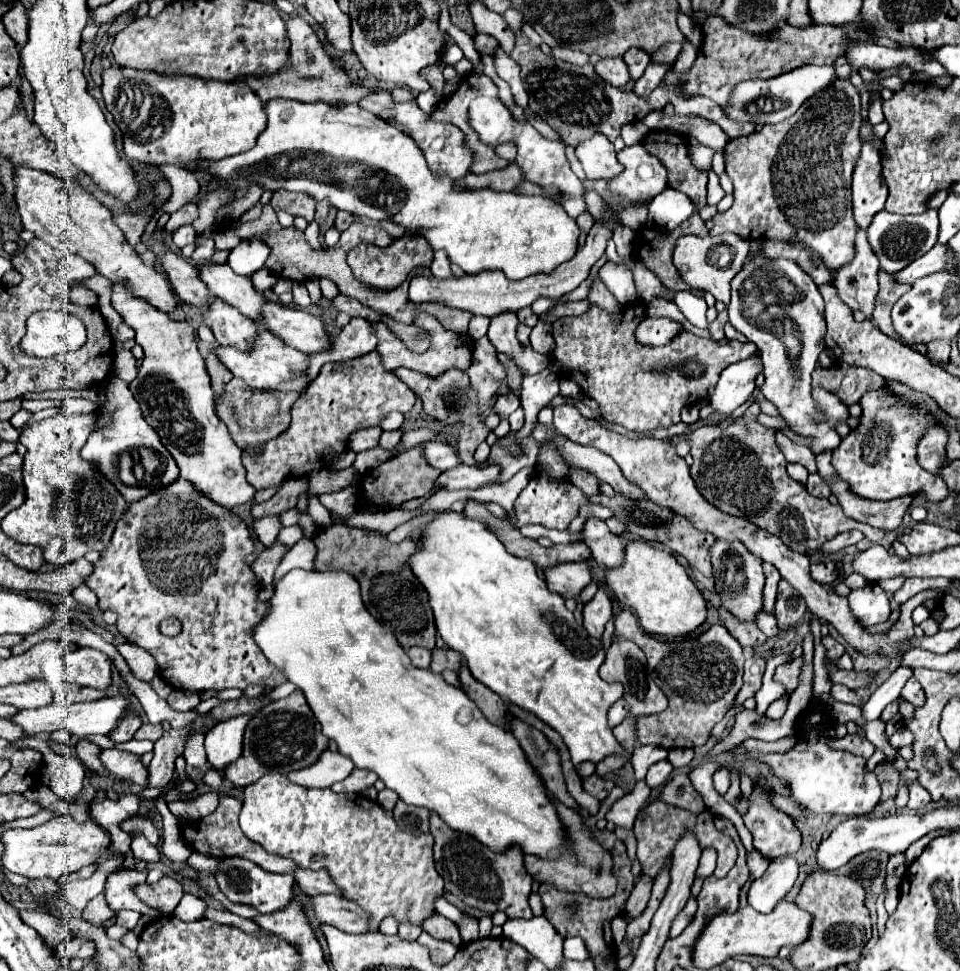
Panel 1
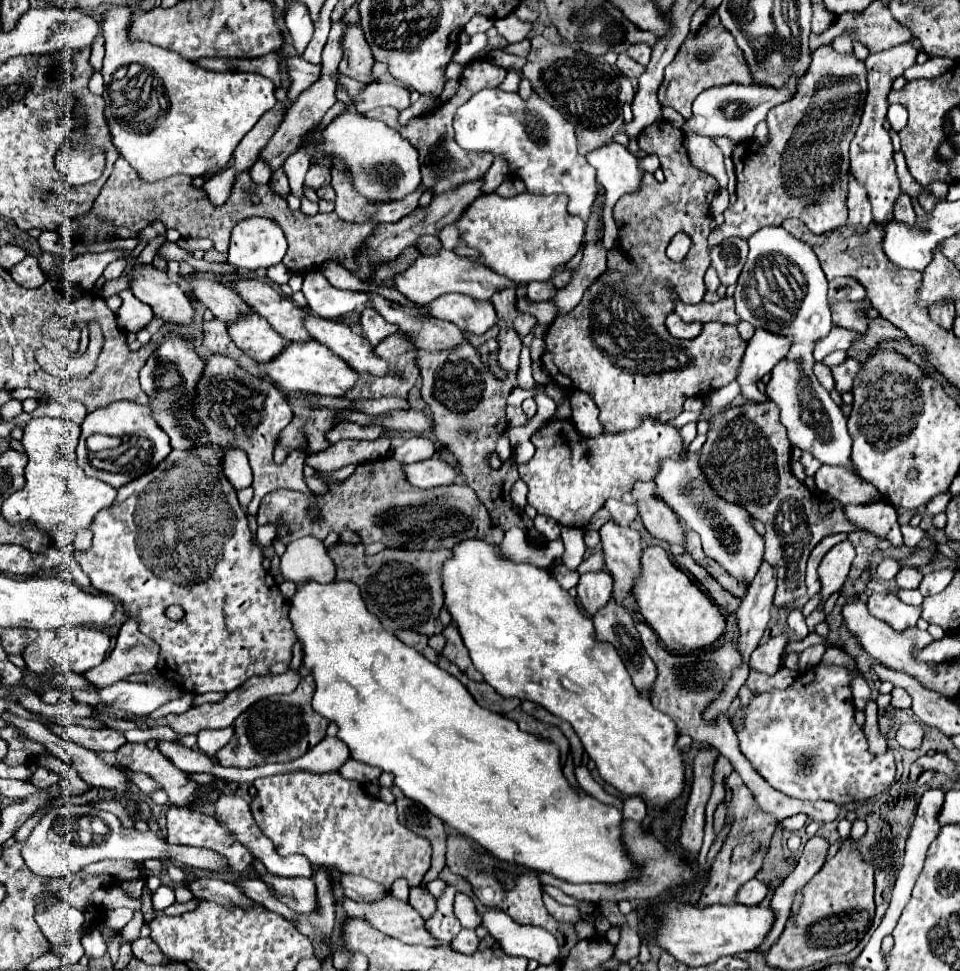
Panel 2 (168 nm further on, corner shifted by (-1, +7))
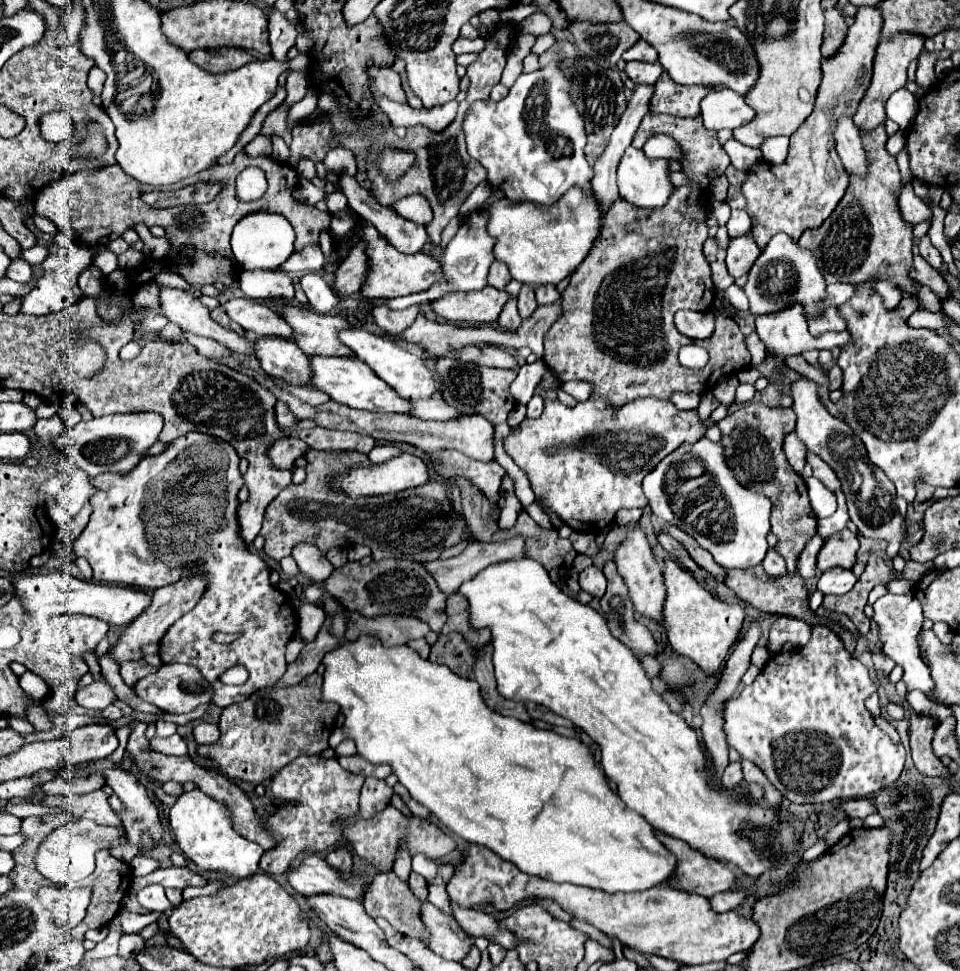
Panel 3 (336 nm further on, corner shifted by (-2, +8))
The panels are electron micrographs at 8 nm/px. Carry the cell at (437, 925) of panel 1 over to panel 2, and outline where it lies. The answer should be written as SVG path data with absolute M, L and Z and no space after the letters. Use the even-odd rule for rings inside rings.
M411 888L411 894L409 894L409 904L427 920L431 916L431 912L435 912L435 904L437 900L433 898L433 894L427 890L427 888Z

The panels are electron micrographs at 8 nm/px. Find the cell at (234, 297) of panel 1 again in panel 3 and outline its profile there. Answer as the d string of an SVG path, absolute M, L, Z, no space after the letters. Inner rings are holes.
M284 305L280 317L292 327L292 339L306 355L352 355L348 347L336 339L340 327L350 327L342 317L320 315L296 305Z

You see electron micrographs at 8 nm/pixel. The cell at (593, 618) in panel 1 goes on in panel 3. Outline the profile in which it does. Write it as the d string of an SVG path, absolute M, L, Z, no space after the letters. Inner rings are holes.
M588 567L588 569L584 569L582 573L580 573L580 589L582 591L586 591L586 593L590 593L592 597L602 597L604 595L604 591L606 591L606 577L604 577L604 573L602 573L602 569L598 569L598 567Z

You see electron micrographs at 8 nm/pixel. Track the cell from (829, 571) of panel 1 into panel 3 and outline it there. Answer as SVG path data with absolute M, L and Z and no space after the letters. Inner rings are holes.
M844 529L826 539L826 543L818 555L818 569L820 571L826 571L830 567L852 569L852 565L856 563L856 551L858 551L856 535L848 529Z

